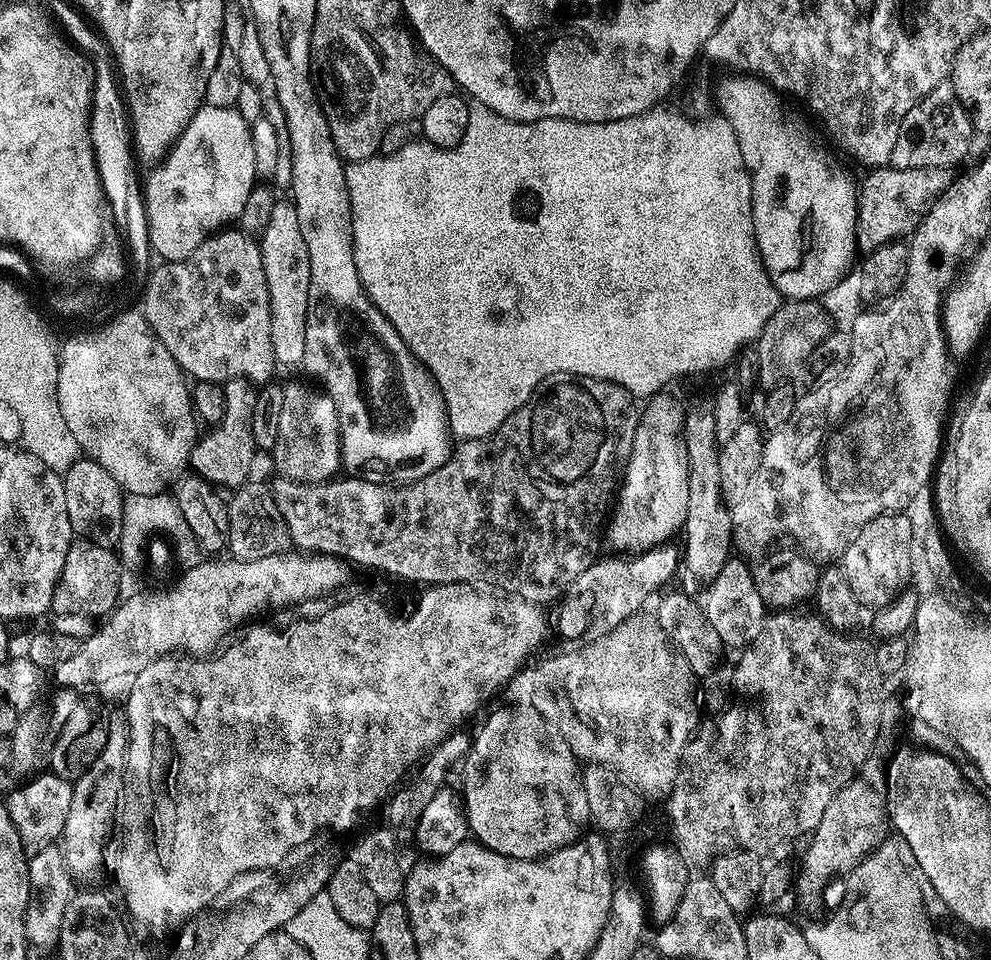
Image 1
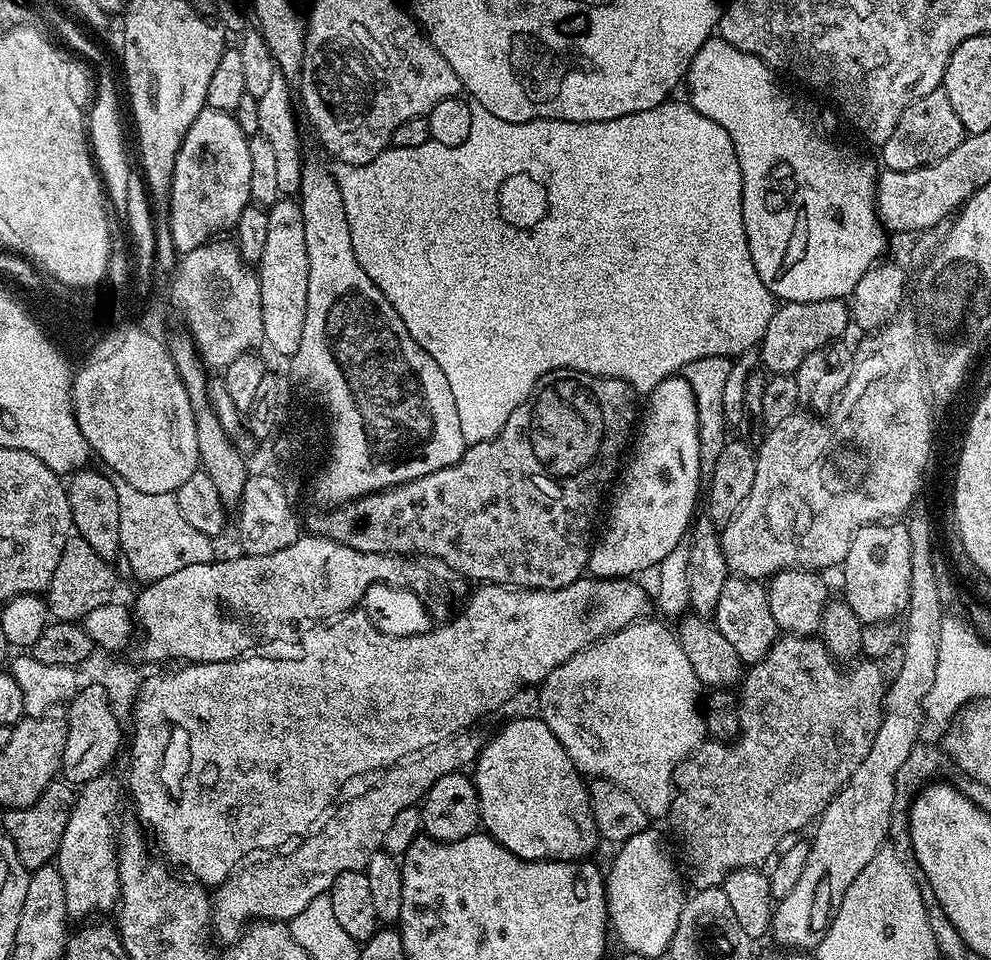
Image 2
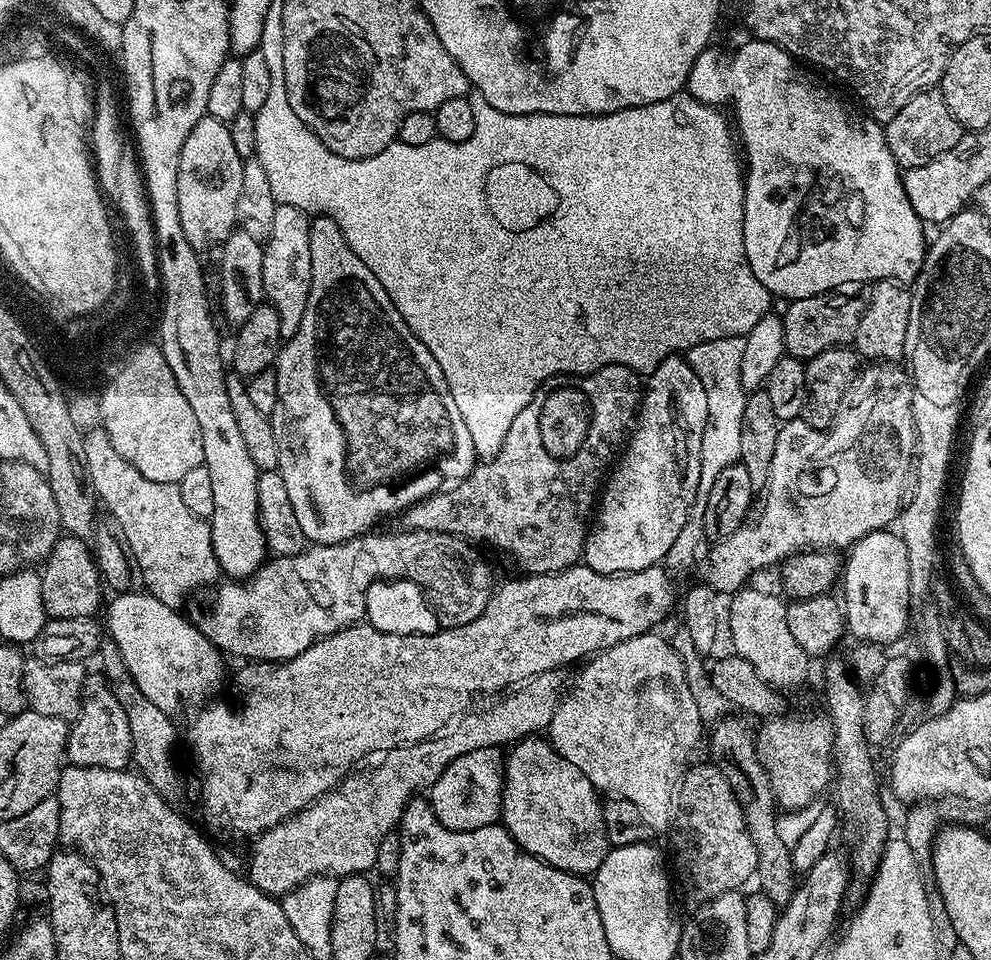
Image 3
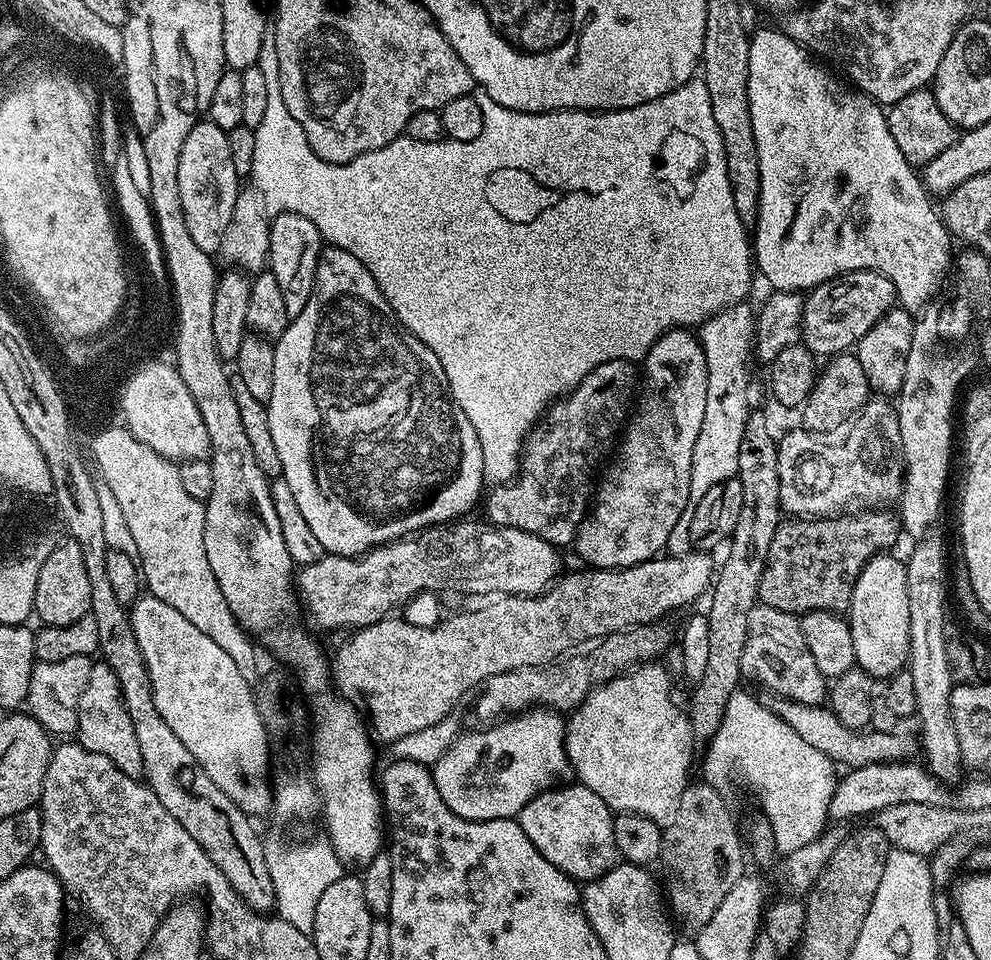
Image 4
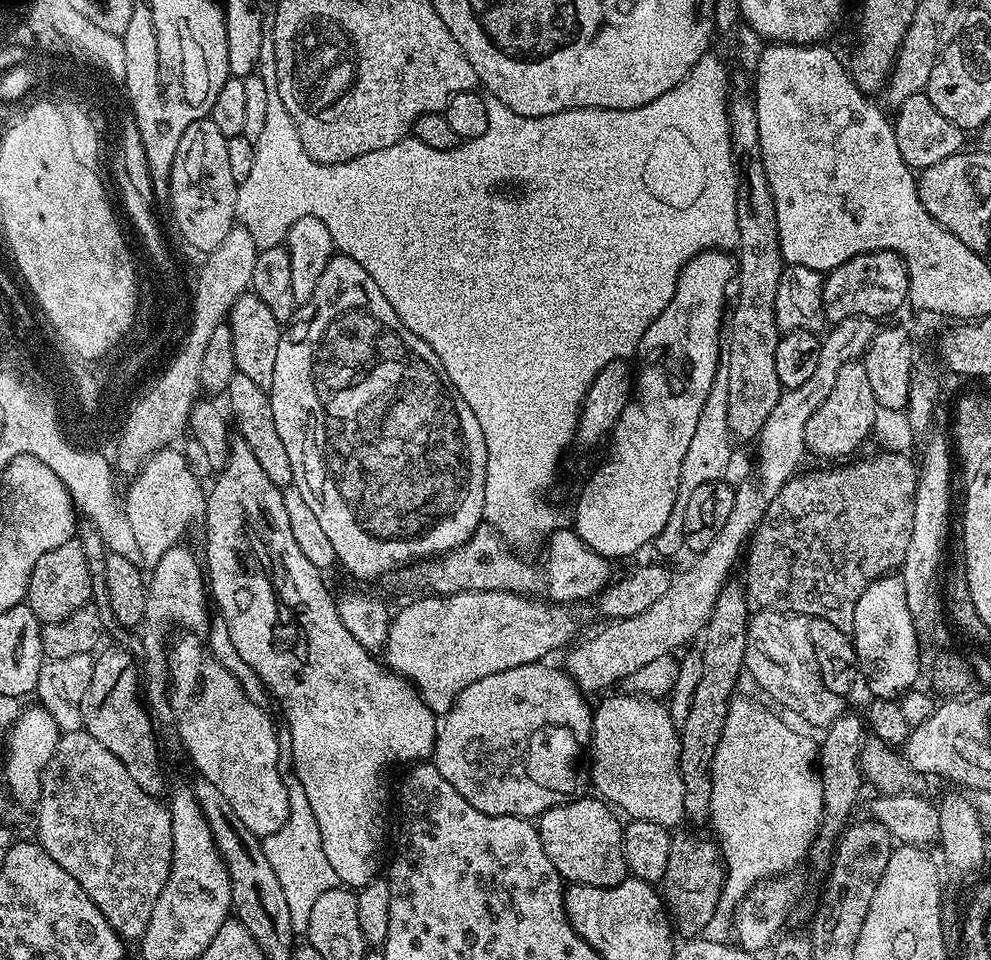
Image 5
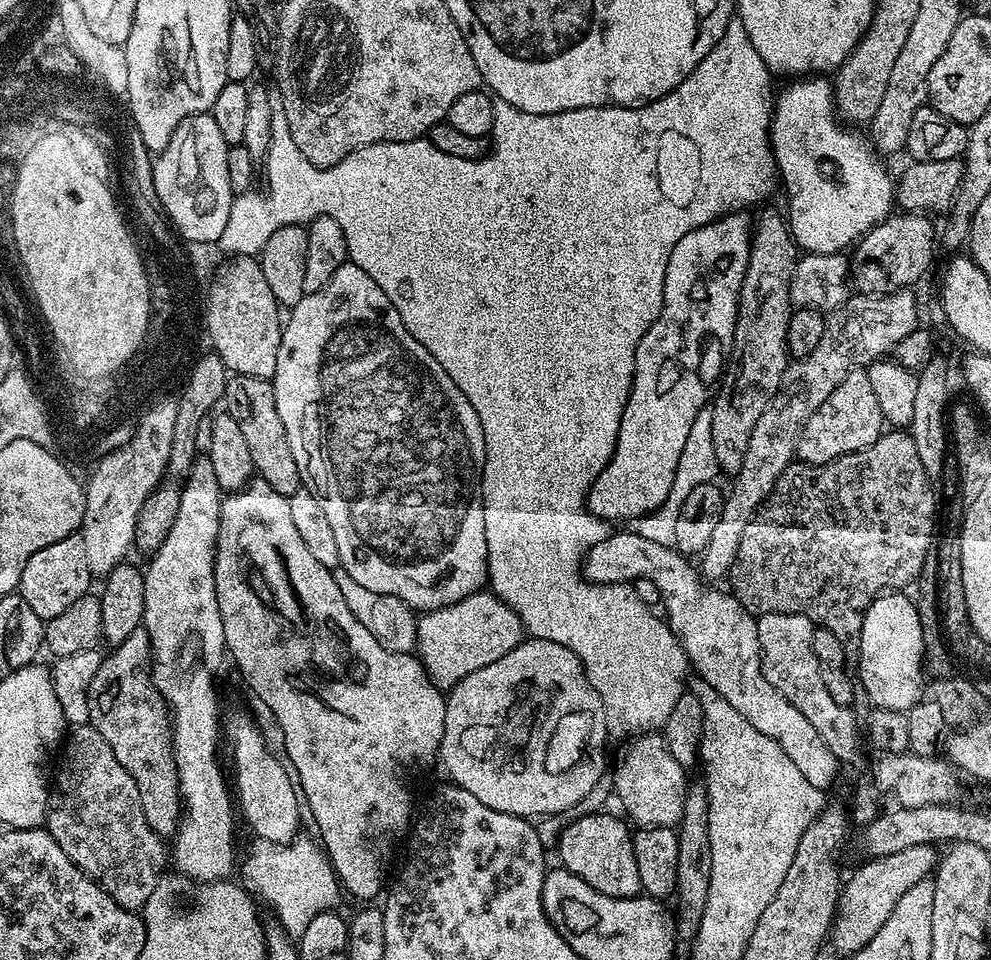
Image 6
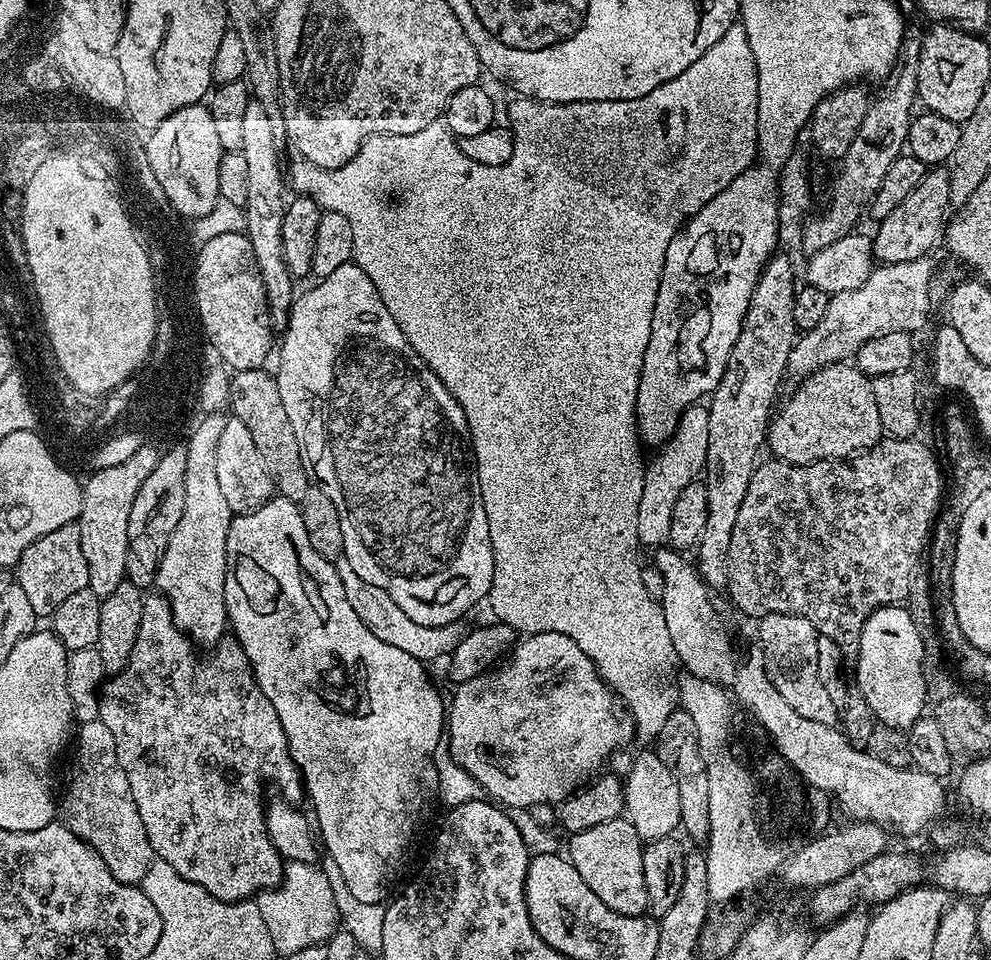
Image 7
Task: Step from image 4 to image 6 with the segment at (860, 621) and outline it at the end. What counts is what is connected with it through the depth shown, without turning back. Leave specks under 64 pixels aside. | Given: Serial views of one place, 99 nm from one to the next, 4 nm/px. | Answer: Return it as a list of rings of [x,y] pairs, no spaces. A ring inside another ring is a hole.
[[[903,591],[885,592],[866,610],[860,639],[858,684],[864,687],[872,708],[907,713],[922,699],[920,691],[926,688],[922,623]]]

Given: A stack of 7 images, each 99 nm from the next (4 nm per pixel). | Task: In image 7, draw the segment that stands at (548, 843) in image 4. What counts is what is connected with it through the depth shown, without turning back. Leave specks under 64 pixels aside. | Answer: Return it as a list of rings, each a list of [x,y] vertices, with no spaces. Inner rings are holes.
[[[627,818],[598,822],[598,826],[590,826],[590,830],[571,833],[568,844],[567,859],[582,874],[582,882],[610,906],[623,916],[643,916],[649,911],[646,894],[646,877],[642,874],[642,854],[644,844],[638,830]]]

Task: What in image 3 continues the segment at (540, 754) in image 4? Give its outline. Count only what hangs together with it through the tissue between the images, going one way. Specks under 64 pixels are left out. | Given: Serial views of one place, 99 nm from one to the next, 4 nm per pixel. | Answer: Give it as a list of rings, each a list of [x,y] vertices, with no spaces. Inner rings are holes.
[[[498,748],[470,750],[470,754],[454,758],[430,789],[430,803],[438,822],[450,830],[478,830],[497,823],[504,797],[504,761]]]

